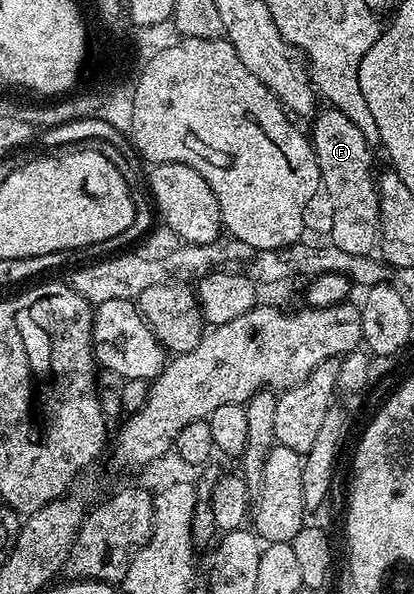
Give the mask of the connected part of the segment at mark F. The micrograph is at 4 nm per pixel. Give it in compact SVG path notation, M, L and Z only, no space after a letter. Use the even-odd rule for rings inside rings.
M332 108L318 109L311 125L311 141L319 164L323 194L329 197L329 206L333 209L333 227L329 230L332 245L343 248L343 252L369 254L372 246L374 249L378 245L381 229L377 180L373 154L369 151L371 143L343 112Z

